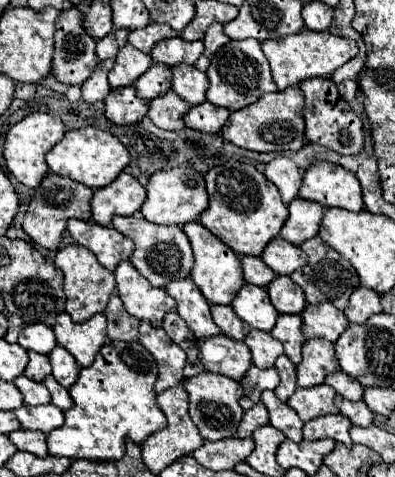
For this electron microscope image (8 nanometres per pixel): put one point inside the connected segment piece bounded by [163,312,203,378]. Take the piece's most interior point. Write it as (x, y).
(176, 329)

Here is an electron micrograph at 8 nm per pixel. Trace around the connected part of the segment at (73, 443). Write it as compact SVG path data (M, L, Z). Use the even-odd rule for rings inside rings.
M109 342L105 344L95 362L89 368L81 368L77 382L69 388L73 398L73 408L65 410L65 424L47 434L47 448L51 456L67 456L71 460L85 458L85 460L121 460L125 454L125 438L131 438L135 444L141 444L151 432L165 428L167 420L161 414L155 402L155 384L157 380L157 366L155 358L147 354L147 350L139 342Z

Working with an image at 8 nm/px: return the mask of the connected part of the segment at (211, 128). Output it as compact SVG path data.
M211 102L191 106L189 112L183 116L187 128L209 134L219 132L221 126L227 122L227 118L229 118L229 110L223 110L221 106L211 106Z

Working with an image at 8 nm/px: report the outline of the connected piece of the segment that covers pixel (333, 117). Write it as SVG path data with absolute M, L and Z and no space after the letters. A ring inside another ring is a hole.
M307 78L299 84L305 94L305 136L309 142L321 144L339 154L357 154L363 148L363 124L351 112L347 102L339 96L333 80L329 78Z

